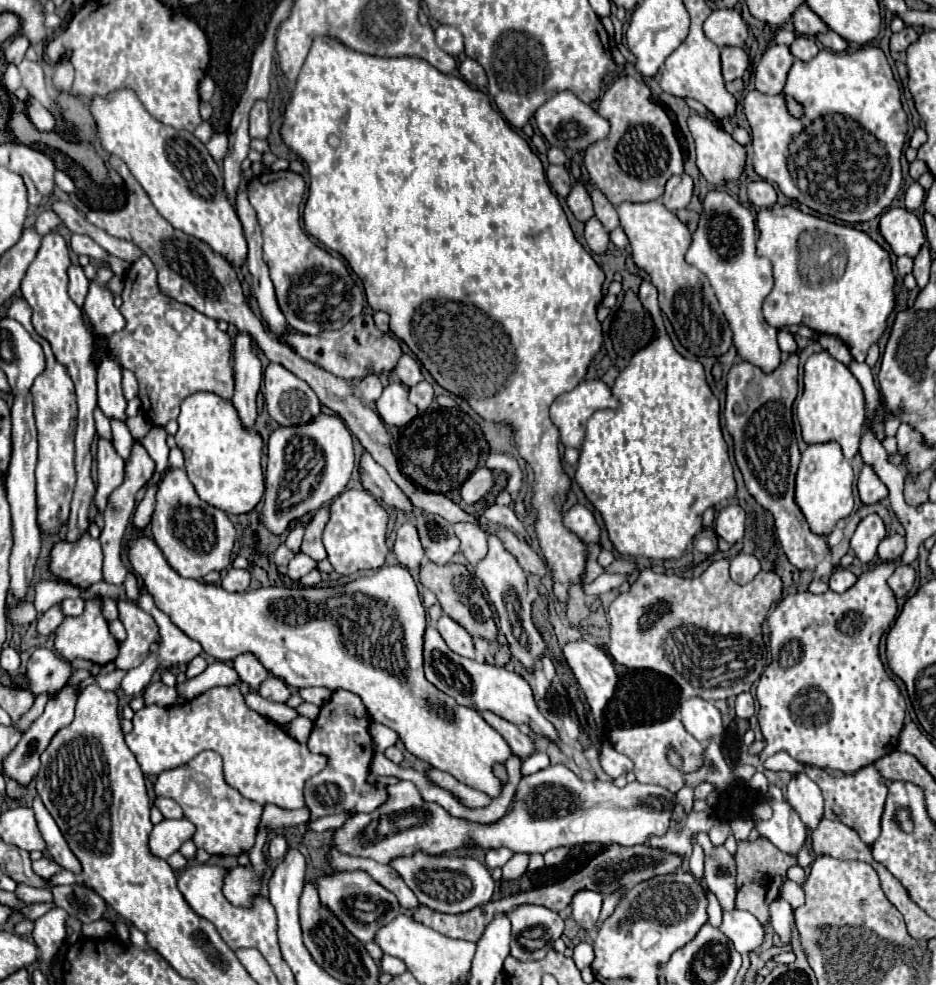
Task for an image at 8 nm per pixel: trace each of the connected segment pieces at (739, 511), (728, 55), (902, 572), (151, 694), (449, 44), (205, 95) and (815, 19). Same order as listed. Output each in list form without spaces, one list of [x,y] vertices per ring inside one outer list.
[[[737,504],[723,506],[715,516],[715,532],[729,544],[741,540],[745,532],[745,510]]]
[[[725,46],[721,48],[721,72],[725,82],[733,82],[735,78],[741,78],[749,66],[749,58],[743,48]]]
[[[899,566],[891,574],[891,578],[887,580],[887,584],[889,584],[889,588],[893,590],[893,594],[897,598],[903,598],[903,596],[907,596],[911,592],[911,588],[915,584],[915,570],[911,566]]]
[[[153,682],[145,694],[145,704],[157,704],[157,706],[173,706],[177,702],[177,690],[175,688],[169,688],[165,686],[163,682]]]
[[[439,26],[435,30],[435,36],[437,36],[437,44],[441,50],[445,50],[447,54],[451,56],[457,56],[463,52],[463,36],[457,28],[453,26]]]
[[[205,76],[205,78],[199,82],[199,98],[201,98],[203,102],[207,102],[207,100],[211,100],[213,92],[215,92],[215,82],[213,82],[211,76]]]
[[[801,4],[795,14],[793,14],[793,26],[799,34],[805,34],[805,36],[815,36],[819,32],[827,32],[827,26],[825,22],[807,6],[807,4]]]

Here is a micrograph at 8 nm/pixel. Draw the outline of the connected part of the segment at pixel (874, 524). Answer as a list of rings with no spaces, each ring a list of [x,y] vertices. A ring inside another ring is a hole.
[[[869,514],[865,516],[853,538],[851,538],[851,548],[855,552],[855,556],[861,560],[861,562],[871,562],[875,556],[877,556],[877,546],[879,542],[883,540],[887,535],[885,524],[883,520],[877,516],[877,514]]]

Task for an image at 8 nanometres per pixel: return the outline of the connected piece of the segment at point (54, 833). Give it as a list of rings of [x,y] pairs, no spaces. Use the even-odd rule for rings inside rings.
[[[37,796],[33,800],[33,810],[35,810],[35,818],[39,822],[39,830],[47,842],[47,852],[49,856],[63,868],[69,870],[73,874],[81,874],[81,862],[77,860],[77,856],[69,850],[59,826],[55,824],[55,820],[51,818],[51,814],[47,812],[47,808],[43,806],[41,798]]]

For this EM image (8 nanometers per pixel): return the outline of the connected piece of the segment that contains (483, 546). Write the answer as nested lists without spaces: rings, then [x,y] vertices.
[[[455,524],[455,534],[461,540],[461,552],[471,566],[487,556],[487,534],[483,534],[483,530],[471,524]]]

